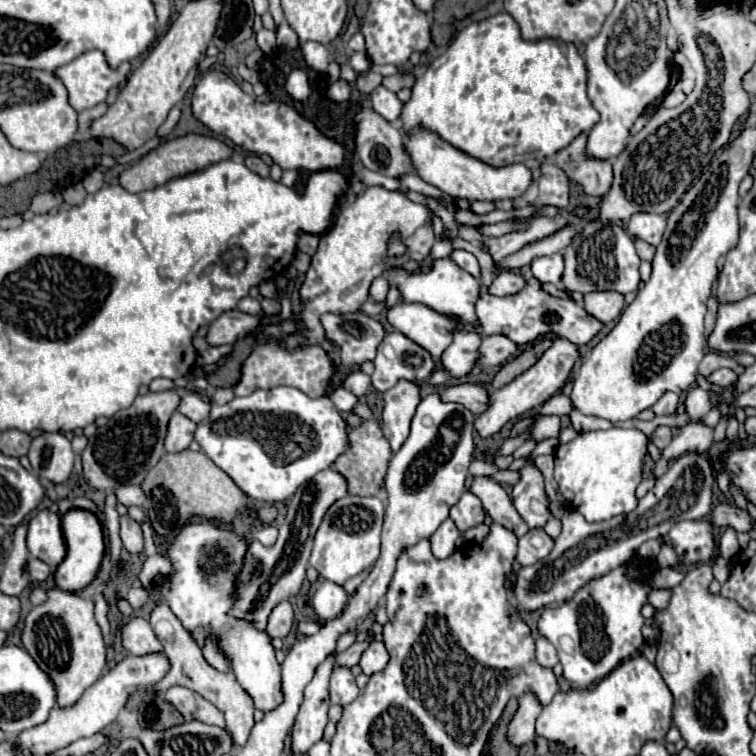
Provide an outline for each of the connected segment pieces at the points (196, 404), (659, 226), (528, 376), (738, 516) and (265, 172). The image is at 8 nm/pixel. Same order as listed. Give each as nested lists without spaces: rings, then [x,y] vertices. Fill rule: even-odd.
[[[186,393],[182,397],[182,403],[178,407],[180,413],[184,413],[188,419],[192,419],[194,423],[200,423],[204,421],[204,417],[208,417],[210,413],[210,403],[206,403],[204,399],[200,399],[198,395],[194,393]]]
[[[636,213],[628,221],[628,231],[638,237],[648,241],[650,245],[658,245],[662,241],[666,229],[666,219],[656,213]]]
[[[554,339],[552,347],[538,359],[536,365],[532,365],[528,371],[524,371],[520,377],[516,377],[514,381],[510,381],[508,385],[500,387],[500,389],[494,389],[488,397],[488,407],[484,413],[480,413],[476,419],[474,419],[474,429],[478,431],[480,437],[492,437],[494,433],[498,433],[508,421],[532,411],[534,407],[542,407],[552,395],[556,395],[566,379],[570,377],[570,371],[574,367],[574,363],[578,361],[578,347],[566,339]]]
[[[714,505],[712,511],[706,515],[706,519],[710,521],[712,527],[732,527],[736,531],[750,531],[752,521],[748,511],[742,511],[738,507],[730,507],[730,505]]]
[[[248,155],[248,157],[246,157],[246,165],[248,165],[252,171],[256,171],[258,175],[262,175],[262,177],[268,177],[268,175],[270,175],[270,167],[268,167],[258,155]]]

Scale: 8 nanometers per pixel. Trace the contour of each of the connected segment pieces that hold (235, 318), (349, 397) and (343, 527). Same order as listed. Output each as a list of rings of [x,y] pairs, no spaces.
[[[238,309],[222,313],[216,321],[210,323],[206,341],[208,345],[228,345],[234,343],[238,337],[244,337],[250,331],[256,331],[260,317],[242,313]]]
[[[336,387],[332,393],[330,393],[330,399],[332,403],[336,405],[336,409],[342,413],[342,415],[348,415],[352,411],[352,407],[358,403],[358,397],[348,391],[348,389],[342,389],[342,387]]]
[[[348,495],[348,497],[338,499],[326,511],[316,531],[310,565],[316,567],[324,579],[334,581],[338,585],[362,573],[364,569],[374,565],[374,561],[380,555],[382,517],[384,517],[384,503],[380,501],[380,497]]]

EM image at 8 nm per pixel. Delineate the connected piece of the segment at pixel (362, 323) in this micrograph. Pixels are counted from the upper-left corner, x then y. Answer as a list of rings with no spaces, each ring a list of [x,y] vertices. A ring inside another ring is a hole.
[[[326,313],[322,315],[322,325],[326,335],[340,347],[340,361],[346,367],[373,361],[385,335],[383,326],[364,313]]]

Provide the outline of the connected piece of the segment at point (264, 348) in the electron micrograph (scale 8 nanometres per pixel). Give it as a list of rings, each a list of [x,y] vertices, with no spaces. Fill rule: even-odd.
[[[274,341],[266,345],[256,345],[248,359],[242,365],[242,375],[238,383],[232,387],[234,395],[250,395],[256,389],[272,389],[276,385],[290,385],[306,393],[308,397],[324,397],[326,389],[330,387],[332,375],[336,373],[334,361],[322,347],[302,347],[296,351],[286,351]]]

